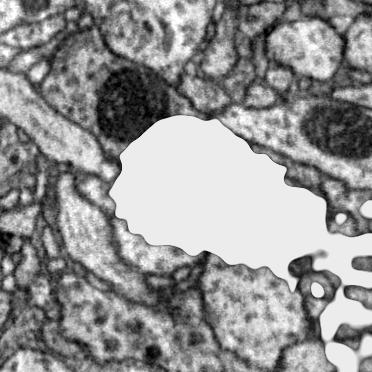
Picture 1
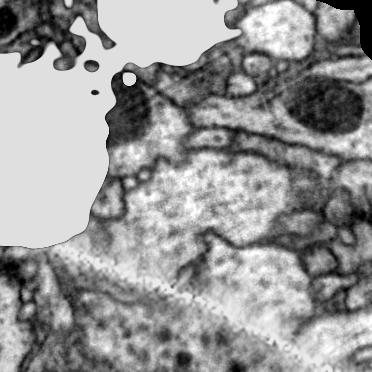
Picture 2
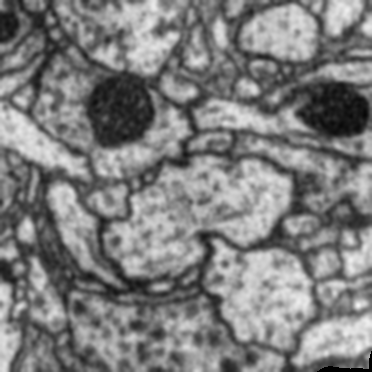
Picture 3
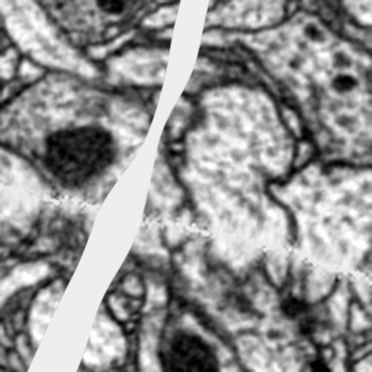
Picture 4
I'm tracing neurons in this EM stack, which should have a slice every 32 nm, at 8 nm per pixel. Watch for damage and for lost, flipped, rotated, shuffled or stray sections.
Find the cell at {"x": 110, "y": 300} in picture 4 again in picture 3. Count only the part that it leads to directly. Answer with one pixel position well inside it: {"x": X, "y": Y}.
{"x": 262, "y": 69}

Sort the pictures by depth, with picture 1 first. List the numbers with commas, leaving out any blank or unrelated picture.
1, 2, 3, 4

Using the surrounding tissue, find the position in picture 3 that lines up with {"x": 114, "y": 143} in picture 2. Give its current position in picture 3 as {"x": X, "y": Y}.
{"x": 120, "y": 146}

